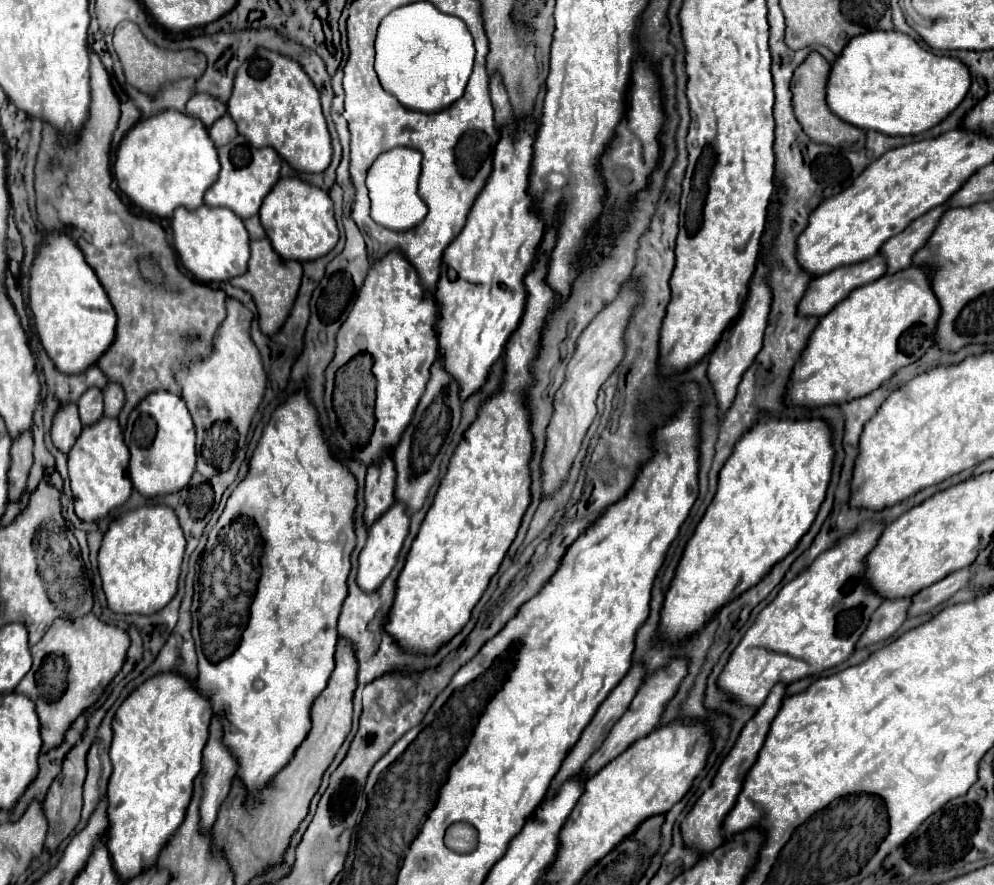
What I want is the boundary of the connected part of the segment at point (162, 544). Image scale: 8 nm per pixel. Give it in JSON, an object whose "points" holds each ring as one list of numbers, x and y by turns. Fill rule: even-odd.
{"points":[[142,506,114,520,104,534,98,570,108,608,116,614,156,614,178,592,186,540,178,518,168,506]]}

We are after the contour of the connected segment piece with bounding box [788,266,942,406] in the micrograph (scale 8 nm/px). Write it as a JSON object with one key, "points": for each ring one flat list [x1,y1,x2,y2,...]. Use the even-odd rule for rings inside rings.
{"points":[[910,266,896,274,886,274,876,282,856,288,842,304,822,316,800,362,794,366,788,400,804,406,844,404,878,390,884,380,912,364,914,356,906,356,898,344,902,332,916,324,906,332,906,340,910,340,914,348,920,348,924,344,920,338,926,336,922,330,928,332,920,324,932,324,934,330,942,312,930,278,932,268,926,266],[924,316,926,322,922,322]]}

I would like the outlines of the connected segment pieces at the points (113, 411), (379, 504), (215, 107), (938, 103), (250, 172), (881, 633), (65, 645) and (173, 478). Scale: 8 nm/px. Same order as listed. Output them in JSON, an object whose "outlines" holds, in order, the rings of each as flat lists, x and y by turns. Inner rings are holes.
{"outlines":[[[108,384,104,388,104,416,118,418,122,406,124,406,124,392,118,388,118,384]],[[386,456,386,460,378,464,378,468,368,468,366,488,364,488,366,506,362,512,366,528,370,528,394,504,394,496,390,496,394,492,394,476,396,472,390,456]],[[194,94,186,104,186,114,202,120,204,126,210,128,210,124,214,124,222,114,226,114,226,104,206,94]],[[868,32,846,44,832,64,826,102,848,124,886,136,916,136,940,124,968,94,970,72,950,56,936,56,902,32]],[[236,136,230,144,218,150,220,154,220,176,216,184,206,192,204,204,210,208,230,208,242,220,258,214,264,198,270,194,274,184,280,180,282,158,274,148,252,148,244,136]],[[910,596,908,598,896,598,896,600,884,600,882,606,874,612,874,616,870,620,870,628,864,632,862,640,858,642,858,648,890,638,906,620,910,600,912,600]],[[94,614,78,618,74,622,56,620,50,632,32,646,34,666,30,676,18,684,16,692,28,696,36,704,36,714,40,718,42,732,42,752,58,748,70,726,78,716,84,714,102,694,104,688,114,680,126,662,126,652,130,648,130,636,116,626,100,622]],[[164,390,146,396,130,414,124,440,130,448,130,478,142,496,166,496,190,484,196,472,196,430,180,396]]]}

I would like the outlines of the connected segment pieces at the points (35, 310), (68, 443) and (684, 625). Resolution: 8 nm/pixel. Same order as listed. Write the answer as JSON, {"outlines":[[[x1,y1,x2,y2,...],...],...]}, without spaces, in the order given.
{"outlines":[[[50,232,50,236,42,240,42,246,34,260,32,276,30,276,30,310,36,320,36,332,38,332,40,344,44,346,54,366,64,374,82,374,84,370,94,366,98,358,108,352,108,348,112,346,116,338,116,312,106,292,102,292,102,284,98,276,86,264,84,254,80,252,80,248,76,248,70,242,70,238,64,232]],[[68,404,62,406,56,416,54,416,54,424,52,424,52,442,54,446,62,452,62,454,70,454,72,446,76,444,78,436,82,434,82,422,78,418,78,408,76,404]],[[762,416,734,446,734,452,732,456,726,460,724,468,720,470,720,480,718,480,718,492,712,500,712,504,708,506,704,518,700,520,700,524,696,526,696,532,694,536,688,540,686,544,686,550,684,550,684,556,680,560,680,566,676,570,676,578,670,586,670,590,666,592,666,600,664,600,664,606,662,606,662,618,660,618,660,626,662,626,662,634,666,640,684,640,688,634,700,630,716,610,722,608,722,604,726,604,726,600,732,600,734,596,742,594,746,588,752,588,756,584,758,578,762,578,778,560,782,560,782,556,786,556,790,550,796,548,798,540,804,536,804,532,810,528,810,524,814,522,818,510,820,510,820,504,824,502,826,498,826,490,828,490,828,484,830,484,830,478,832,478,832,466,834,466,834,446,832,446,832,430,830,430,830,424,822,418,810,418,810,420,786,420,786,418,774,418,774,416]]]}

